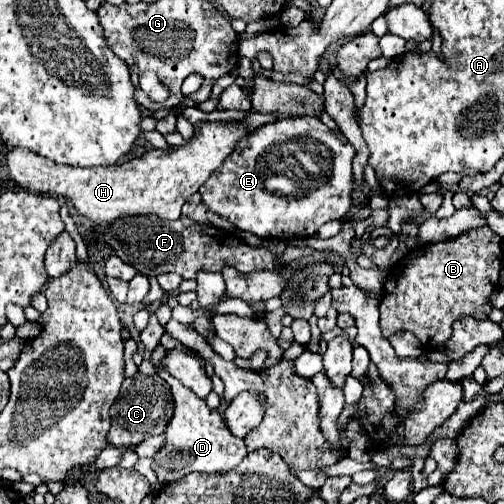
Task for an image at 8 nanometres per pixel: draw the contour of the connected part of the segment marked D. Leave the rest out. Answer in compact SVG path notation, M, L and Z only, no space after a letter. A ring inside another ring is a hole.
M157 347L151 353L151 363L155 365L157 373L169 383L171 393L173 393L173 401L175 401L175 415L169 421L167 429L165 429L165 447L155 453L155 463L153 469L157 473L157 479L161 485L167 485L171 481L177 481L193 471L199 473L225 473L225 471L233 471L233 467L237 467L243 457L247 455L247 447L243 443L243 439L237 439L229 427L225 427L225 419L219 415L219 411L211 411L203 399L197 399L197 395L193 391L189 391L187 387L183 387L177 379L173 379L171 375L167 375L159 365L161 365L161 357L163 357L165 349Z

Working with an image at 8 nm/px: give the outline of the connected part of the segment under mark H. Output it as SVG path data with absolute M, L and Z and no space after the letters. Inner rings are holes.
M207 121L201 127L201 135L191 137L187 145L153 149L125 163L107 165L107 167L89 167L89 169L59 165L33 151L25 151L23 147L17 147L13 151L3 151L1 157L9 169L11 179L19 187L37 195L67 197L83 217L95 223L109 225L117 219L137 217L137 215L179 219L183 203L225 161L225 157L235 149L241 137L245 137L243 123L225 125L225 123Z

